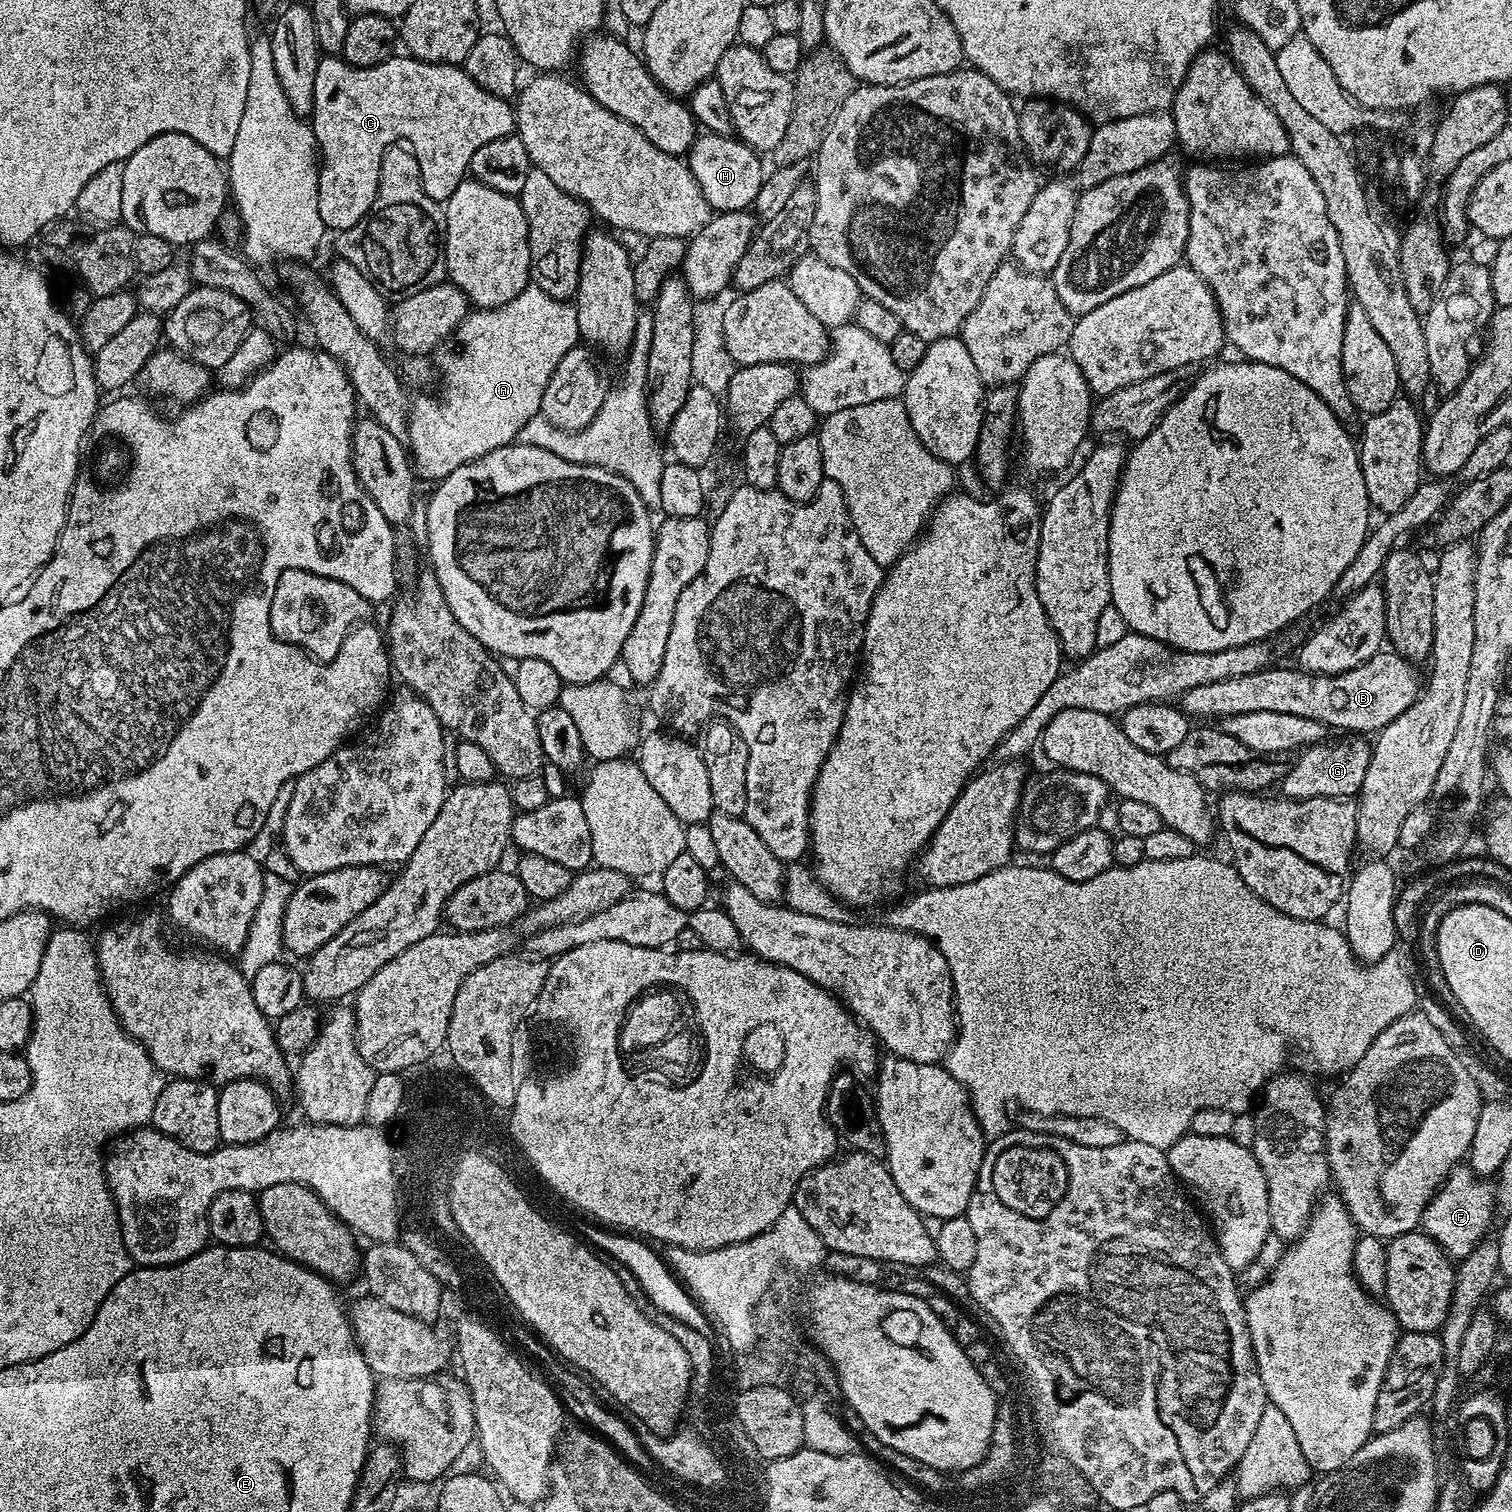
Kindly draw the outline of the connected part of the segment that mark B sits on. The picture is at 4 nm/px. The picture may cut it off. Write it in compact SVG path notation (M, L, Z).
M1393 650L1376 652L1362 666L1337 676L1314 676L1299 667L1269 666L1256 673L1227 678L1206 686L1197 686L1182 697L1182 708L1189 717L1234 714L1258 714L1258 710L1274 710L1274 714L1298 714L1323 724L1325 729L1341 728L1344 734L1375 734L1402 714L1422 691L1417 670Z

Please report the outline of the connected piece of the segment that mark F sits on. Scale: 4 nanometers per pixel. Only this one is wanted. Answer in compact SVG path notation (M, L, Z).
M1457 1166L1445 1178L1443 1184L1424 1207L1422 1230L1447 1256L1468 1256L1489 1235L1488 1227L1494 1217L1494 1188L1487 1179L1481 1178L1468 1166Z

